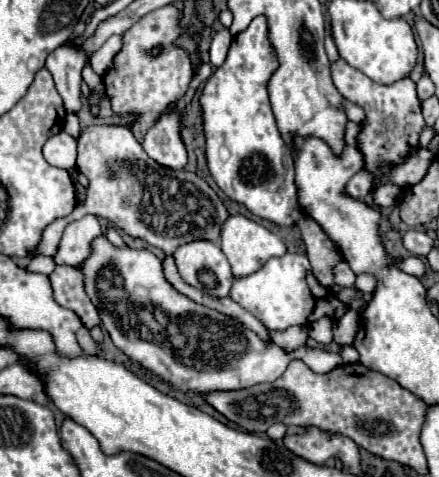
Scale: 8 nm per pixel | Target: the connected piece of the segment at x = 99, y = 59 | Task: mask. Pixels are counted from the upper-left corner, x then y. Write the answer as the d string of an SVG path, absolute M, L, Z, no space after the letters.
M110 36L104 42L104 46L90 60L90 64L92 64L92 68L94 68L96 74L104 76L108 72L108 68L114 62L114 56L118 54L118 50L122 50L122 44L124 44L124 38L122 36Z

